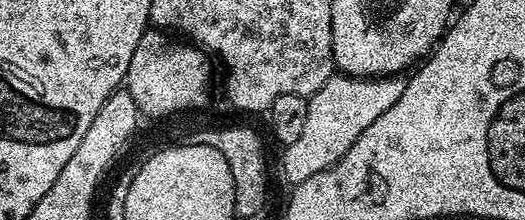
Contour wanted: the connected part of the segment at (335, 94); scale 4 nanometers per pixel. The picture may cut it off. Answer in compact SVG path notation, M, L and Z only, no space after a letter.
M341 72L331 74L325 84L308 99L308 117L302 134L294 143L288 144L281 151L282 170L286 173L290 184L308 180L308 176L316 176L316 172L324 172L332 164L336 164L340 160L340 156L344 156L344 152L348 152L348 148L352 148L352 144L356 144L360 132L364 132L364 128L368 128L368 124L372 124L380 116L384 116L384 112L388 112L388 108L392 108L392 104L396 104L396 100L400 100L400 92L404 92L405 87L406 78L402 76L351 78L349 74Z

